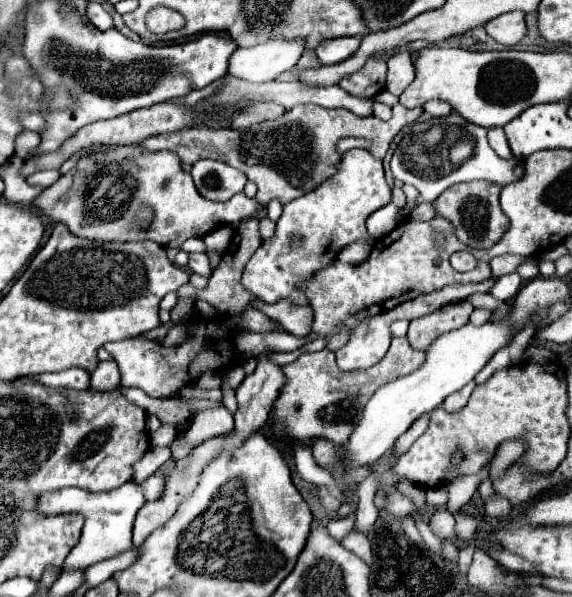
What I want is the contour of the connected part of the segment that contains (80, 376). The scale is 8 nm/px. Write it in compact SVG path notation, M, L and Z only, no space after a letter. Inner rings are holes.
M69 368L57 374L39 374L33 376L39 382L43 382L45 386L51 388L73 388L73 390L85 390L89 388L89 372L81 370L81 368Z

